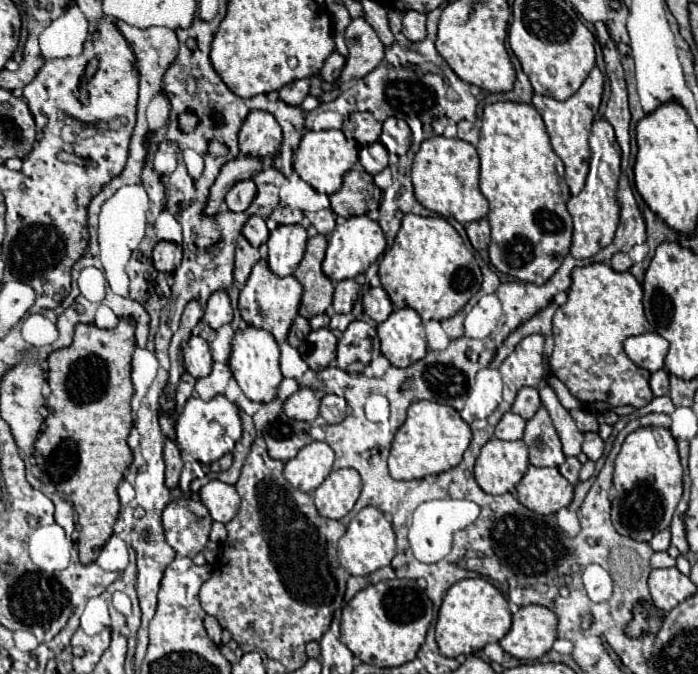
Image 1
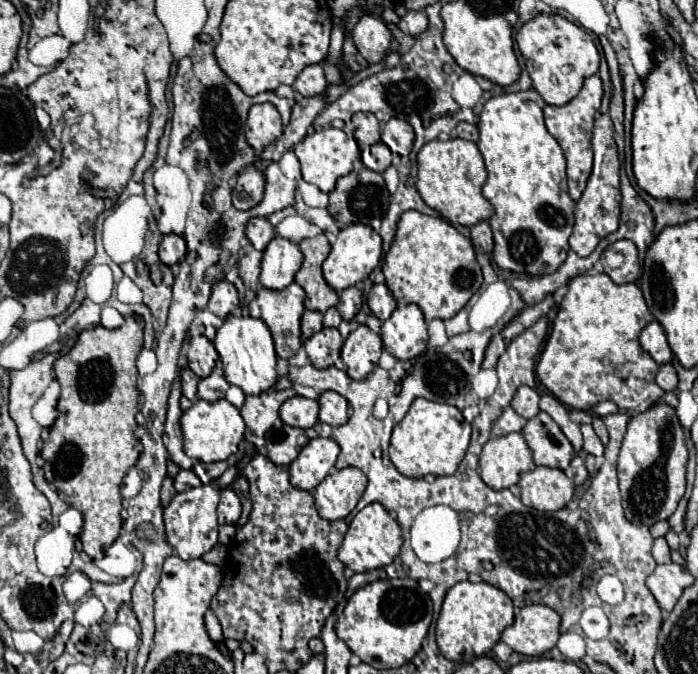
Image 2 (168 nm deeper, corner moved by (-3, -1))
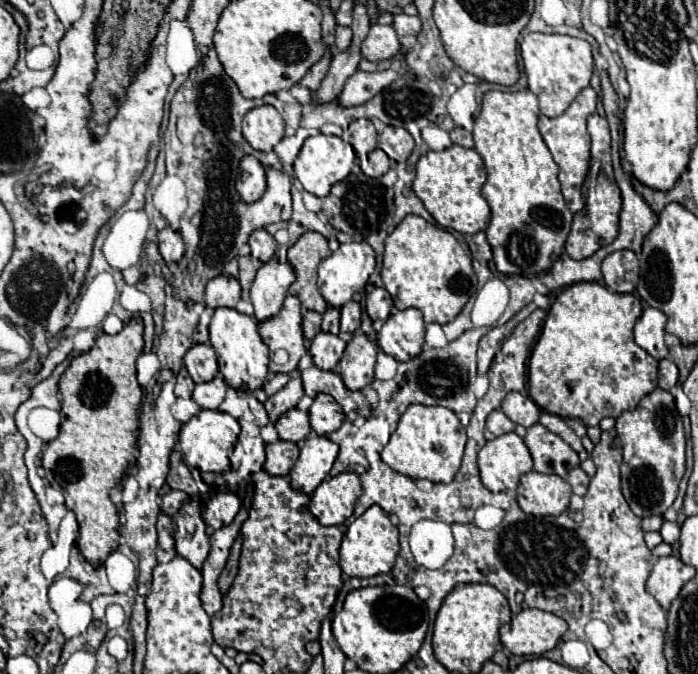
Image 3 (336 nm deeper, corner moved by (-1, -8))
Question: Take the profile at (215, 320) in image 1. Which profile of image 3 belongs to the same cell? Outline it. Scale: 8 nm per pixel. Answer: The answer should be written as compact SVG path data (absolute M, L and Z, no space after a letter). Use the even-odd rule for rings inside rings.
M214 277L206 285L206 305L216 307L236 307L240 301L240 283L234 277Z

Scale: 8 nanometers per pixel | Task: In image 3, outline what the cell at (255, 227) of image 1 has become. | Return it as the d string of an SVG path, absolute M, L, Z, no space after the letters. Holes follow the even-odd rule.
M258 229L250 235L250 247L252 247L252 255L256 259L260 259L262 263L270 261L276 255L276 241L274 237L266 231L266 229Z

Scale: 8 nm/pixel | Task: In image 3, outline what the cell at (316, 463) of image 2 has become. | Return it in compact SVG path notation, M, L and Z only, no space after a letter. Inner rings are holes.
M316 433L306 437L304 447L300 449L300 457L290 469L290 483L296 491L312 495L314 489L324 481L330 473L332 463L338 455L338 445L328 437L320 437Z

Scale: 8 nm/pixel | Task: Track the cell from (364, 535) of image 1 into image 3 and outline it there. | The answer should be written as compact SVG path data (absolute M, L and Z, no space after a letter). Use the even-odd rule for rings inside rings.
M372 505L346 529L346 535L340 545L340 567L348 577L382 575L394 567L398 551L400 551L400 545L398 545L396 525L392 525L388 515L378 505Z

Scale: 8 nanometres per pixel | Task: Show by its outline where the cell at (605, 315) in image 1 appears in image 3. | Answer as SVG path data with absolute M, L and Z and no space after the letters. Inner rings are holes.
M576 283L562 289L548 309L542 333L528 361L528 393L538 407L558 417L576 417L586 427L594 427L604 417L618 417L622 411L638 407L640 399L656 389L658 361L634 343L634 323L642 313L640 301L626 293L610 293L600 283Z

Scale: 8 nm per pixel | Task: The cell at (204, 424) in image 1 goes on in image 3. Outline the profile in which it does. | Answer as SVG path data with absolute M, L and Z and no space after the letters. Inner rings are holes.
M202 409L196 417L192 417L188 423L182 425L178 445L182 449L184 461L190 467L196 467L200 471L212 471L212 473L226 473L230 471L230 453L236 445L240 433L238 421L222 411L208 411Z

